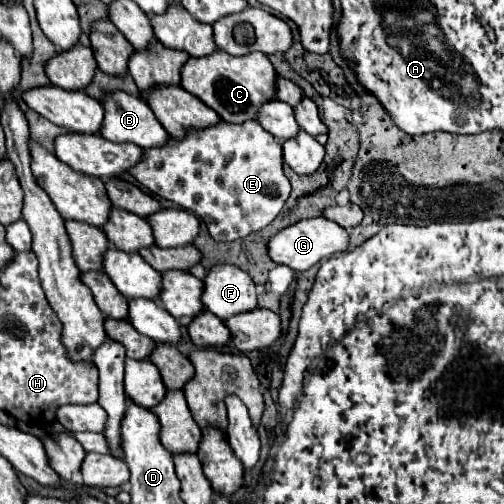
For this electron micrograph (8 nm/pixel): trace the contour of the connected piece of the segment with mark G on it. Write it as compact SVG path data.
M319 216L319 218L299 220L297 224L283 228L269 240L267 246L269 246L269 256L273 258L273 262L285 264L285 266L293 268L295 272L303 272L303 270L309 270L311 266L315 266L319 260L331 258L333 254L347 250L349 232L343 230L339 224L327 220L325 216Z

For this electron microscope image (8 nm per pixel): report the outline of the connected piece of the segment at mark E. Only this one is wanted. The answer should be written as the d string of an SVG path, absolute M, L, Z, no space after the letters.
M221 122L199 132L189 132L185 140L171 138L163 148L145 150L145 160L131 168L129 174L133 174L151 194L171 200L201 218L215 240L231 242L265 228L281 212L285 200L289 198L291 186L283 174L281 154L281 142L263 130L259 122L247 122L239 126Z

